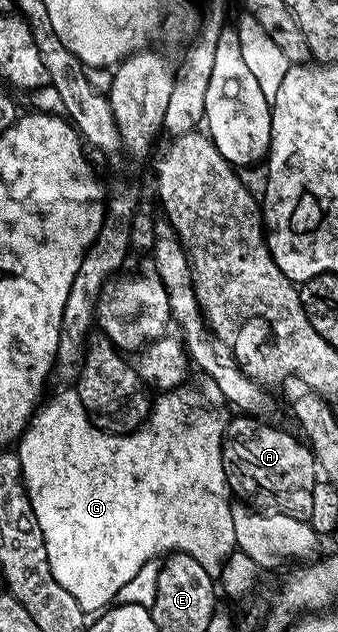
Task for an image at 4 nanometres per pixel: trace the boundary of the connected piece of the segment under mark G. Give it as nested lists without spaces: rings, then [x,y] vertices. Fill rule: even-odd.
[[[202,380],[198,390],[179,388],[159,393],[150,417],[131,434],[104,432],[90,418],[77,389],[62,389],[66,390],[60,391],[51,402],[49,399],[31,418],[16,443],[22,483],[26,485],[36,524],[40,524],[48,548],[52,576],[56,576],[60,588],[72,592],[72,600],[82,610],[101,612],[115,601],[120,588],[144,564],[171,552],[200,560],[204,572],[218,576],[236,550],[232,499],[226,483],[228,471],[222,459],[227,401],[220,388],[212,381]]]

